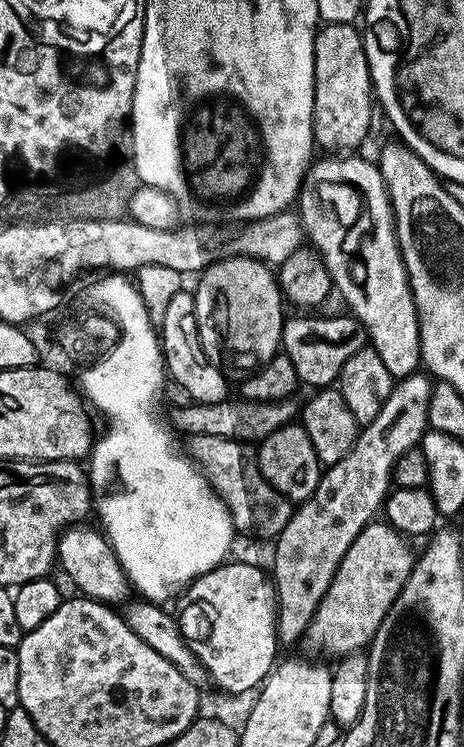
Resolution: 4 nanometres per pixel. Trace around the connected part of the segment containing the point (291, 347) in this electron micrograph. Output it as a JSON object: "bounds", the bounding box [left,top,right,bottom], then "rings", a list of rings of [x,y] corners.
{"bounds":[282,314,369,390],"rings":[[[296,314],[296,317],[285,319],[284,334],[282,337],[283,355],[290,358],[290,362],[294,362],[294,370],[296,371],[297,381],[301,385],[313,384],[313,389],[319,390],[325,386],[332,386],[337,383],[342,366],[346,362],[346,358],[350,358],[350,354],[358,354],[358,350],[362,350],[369,343],[368,331],[364,328],[364,323],[357,320],[351,314],[343,314],[344,316],[316,316],[320,314]]]}

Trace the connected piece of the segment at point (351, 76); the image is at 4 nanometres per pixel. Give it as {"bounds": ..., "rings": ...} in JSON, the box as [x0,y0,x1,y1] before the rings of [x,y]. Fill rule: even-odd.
{"bounds":[312,23,374,154],"rings":[[[325,23],[319,29],[314,38],[314,110],[312,111],[312,138],[317,145],[320,144],[332,154],[348,154],[356,148],[368,136],[368,131],[372,128],[372,104],[374,108],[374,93],[372,91],[372,79],[370,78],[370,66],[366,62],[366,50],[364,49],[364,38],[361,29],[355,23],[330,24]]]}

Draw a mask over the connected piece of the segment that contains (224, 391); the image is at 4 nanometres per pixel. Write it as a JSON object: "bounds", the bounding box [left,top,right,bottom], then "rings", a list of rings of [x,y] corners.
{"bounds":[158,290,229,404],"rings":[[[181,290],[174,294],[167,305],[166,315],[158,328],[160,351],[164,354],[167,375],[185,392],[189,401],[197,404],[213,404],[229,399],[228,380],[202,350],[196,317],[196,298],[191,291]]]}

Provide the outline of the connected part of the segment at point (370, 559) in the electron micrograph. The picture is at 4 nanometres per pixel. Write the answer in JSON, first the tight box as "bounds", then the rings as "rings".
{"bounds":[302,522,414,658],"rings":[[[373,522],[363,528],[358,538],[350,542],[350,550],[346,550],[330,582],[330,590],[326,590],[302,637],[302,644],[312,652],[325,652],[331,658],[367,649],[378,626],[382,626],[382,618],[386,618],[412,573],[414,552],[412,556],[408,544],[387,522]]]}

